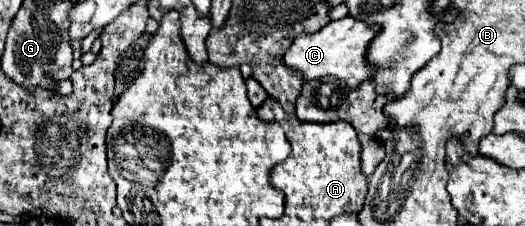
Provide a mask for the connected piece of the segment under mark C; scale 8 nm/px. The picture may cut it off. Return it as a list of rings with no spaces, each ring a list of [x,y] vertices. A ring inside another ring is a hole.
[[[344,17],[340,21],[330,21],[316,33],[300,33],[284,53],[284,63],[302,73],[304,81],[314,81],[326,75],[332,75],[344,81],[348,87],[356,87],[372,75],[370,67],[364,67],[364,51],[368,43],[376,35],[376,27],[368,23],[360,23],[352,17]]]

